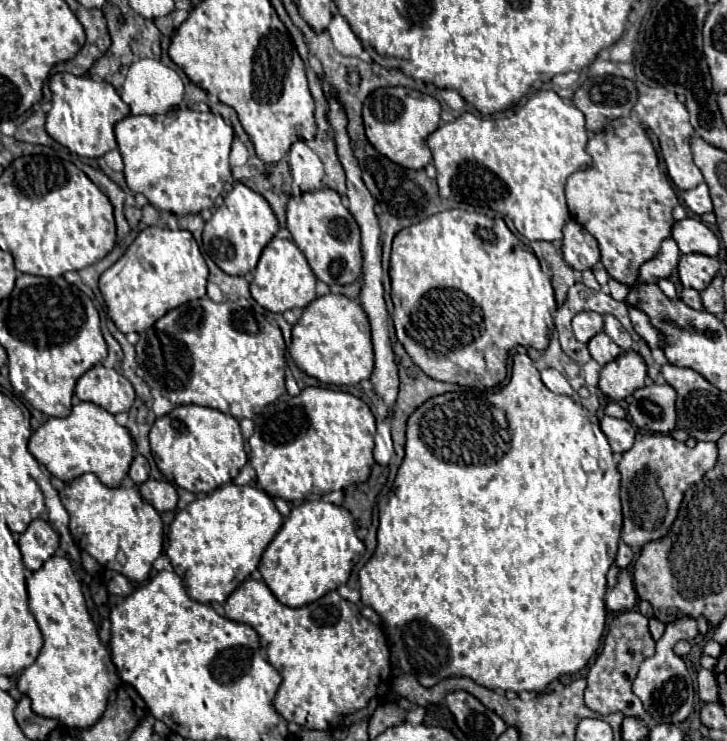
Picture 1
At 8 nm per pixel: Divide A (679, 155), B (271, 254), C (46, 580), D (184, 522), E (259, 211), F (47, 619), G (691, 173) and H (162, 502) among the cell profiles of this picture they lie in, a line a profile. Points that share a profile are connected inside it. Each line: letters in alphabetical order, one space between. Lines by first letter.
A G
B
C F
D
E
H

